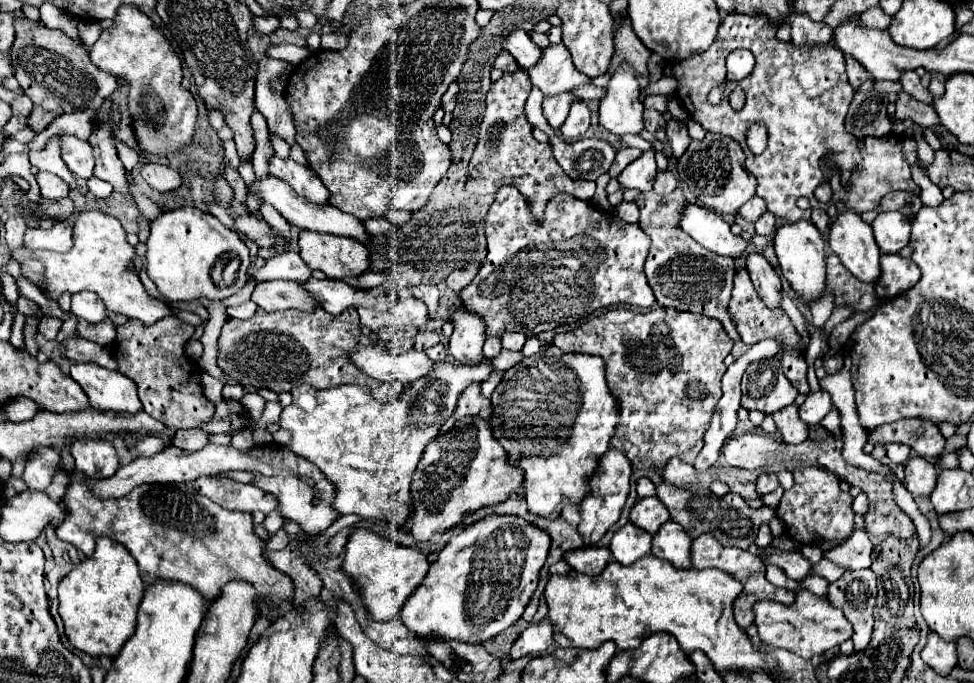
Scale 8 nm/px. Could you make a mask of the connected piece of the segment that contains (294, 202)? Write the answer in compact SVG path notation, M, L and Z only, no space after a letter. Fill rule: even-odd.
M267 175L263 181L255 181L249 191L261 193L263 201L271 203L291 225L295 225L299 229L309 229L309 231L315 231L315 233L339 235L339 237L351 237L351 239L359 239L365 245L371 243L371 235L365 231L365 227L363 227L363 223L359 219L355 219L353 215L345 215L343 211L339 211L333 205L315 205L315 203L309 203L307 199L303 199L301 195L291 191L291 185L287 185L285 181L279 181L273 175Z

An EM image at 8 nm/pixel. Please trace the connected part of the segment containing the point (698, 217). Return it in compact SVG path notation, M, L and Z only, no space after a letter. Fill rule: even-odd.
M687 205L679 225L705 249L717 255L725 255L731 259L739 259L747 255L745 249L749 243L743 237L735 237L731 233L731 225L721 215L711 213L709 209Z

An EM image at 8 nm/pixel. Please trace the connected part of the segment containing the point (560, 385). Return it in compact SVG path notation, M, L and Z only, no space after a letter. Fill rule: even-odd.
M551 345L551 347L545 349L543 353L533 355L533 357L527 357L527 359L523 359L519 365L511 367L509 371L505 371L503 381L497 385L497 389L495 389L493 395L491 395L491 407L493 407L491 429L493 429L495 439L499 439L499 443L501 443L503 449L507 451L507 459L509 459L509 463L515 465L515 467L519 467L519 469L523 471L527 509L529 509L533 515L539 515L539 517L545 517L545 519L557 519L557 517L561 515L563 507L565 507L565 505L563 505L565 499L571 499L571 503L581 503L583 497L589 493L587 481L589 481L589 477L593 475L593 471L597 469L601 455L609 449L609 439L613 437L615 427L619 425L617 401L615 401L615 397L611 395L611 391L609 391L609 387L607 387L607 383L605 383L605 367L603 367L603 359L593 357L593 355L565 355L565 353L561 353L555 345Z

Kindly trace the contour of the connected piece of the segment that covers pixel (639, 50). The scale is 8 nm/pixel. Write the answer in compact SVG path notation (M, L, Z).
M625 21L619 27L619 33L615 35L615 57L613 57L613 63L611 63L609 71L613 73L619 65L619 61L627 59L627 63L631 67L635 67L635 71L637 71L637 81L639 81L641 89L645 89L649 85L649 73L647 73L649 55L651 55L651 51L647 51L647 47L639 41L631 23Z

